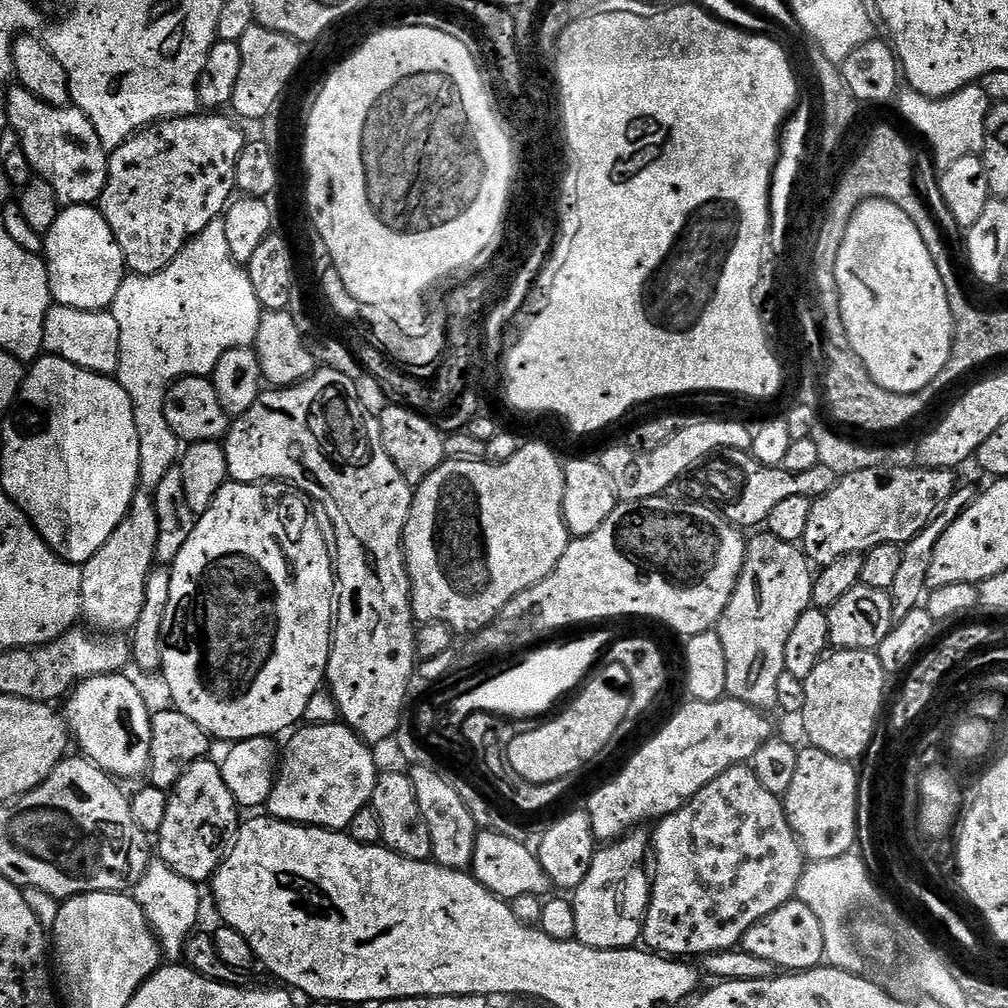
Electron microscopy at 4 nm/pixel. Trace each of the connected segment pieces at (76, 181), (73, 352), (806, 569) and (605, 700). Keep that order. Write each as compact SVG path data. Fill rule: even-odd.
M19 86L11 89L7 106L11 131L18 134L33 173L54 186L54 194L58 194L61 205L95 205L108 184L110 152L102 146L84 111L79 106L52 106Z
M61 304L49 308L44 323L44 352L100 376L115 377L120 361L120 331L115 311L91 312Z
M764 530L747 541L742 574L734 594L715 627L726 653L726 693L752 708L770 710L778 702L778 678L786 662L786 642L798 618L812 603L814 568L803 547Z
M591 680L575 693L576 701L561 716L545 724L537 723L510 742L510 766L514 766L514 770L518 770L518 774L531 784L552 784L556 780L572 778L579 768L586 767L615 738L624 719L629 719L629 693L615 688L608 680Z

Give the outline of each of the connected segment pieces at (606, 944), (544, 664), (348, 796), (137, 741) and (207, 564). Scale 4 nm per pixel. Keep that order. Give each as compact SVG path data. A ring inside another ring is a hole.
M633 830L626 836L613 840L601 847L592 859L584 881L574 889L574 926L575 939L586 946L595 948L630 948L643 937L644 919L648 913L648 904L652 900L653 877L644 869L644 859L650 856L650 836L644 830Z
M584 636L581 640L572 640L569 644L558 645L557 648L540 648L529 660L506 669L501 676L499 673L495 679L486 682L486 686L482 686L478 694L458 698L451 711L456 714L460 712L461 717L484 709L509 718L536 718L539 712L554 707L568 691L571 693L581 687L582 681L589 675L587 672L591 670L592 663L609 644L610 640L604 636Z
M343 722L300 726L288 738L288 745L285 748L283 745L282 755L278 760L276 781L266 805L267 815L274 820L284 820L288 824L306 824L310 828L346 830L350 822L354 822L354 814L358 814L358 810L371 805L378 775L376 756L372 753L375 751L355 730Z
M113 674L111 676L91 676L81 680L72 689L67 697L68 716L66 712L66 724L71 735L80 743L79 751L92 763L103 768L113 777L140 776L148 771L150 762L150 726L152 725L152 712L140 693L140 688L132 680L127 680L127 675Z
M232 480L232 481L231 481L231 482L229 482L229 483L227 483L227 484L224 484L224 485L223 485L223 486L222 486L222 490L218 490L218 494L217 494L217 495L216 495L216 497L215 497L215 498L214 498L214 502L210 502L210 506L209 506L209 507L208 507L208 509L206 509L206 511L205 511L205 512L202 512L202 513L199 513L199 516L198 516L198 519L197 519L197 522L196 522L196 525L195 525L195 526L194 526L194 534L190 534L190 539L189 539L189 540L187 540L187 541L186 541L186 546L182 546L182 550L178 550L178 558L177 558L177 559L176 559L176 561L174 561L174 562L173 562L173 563L172 563L172 565L171 565L171 566L170 566L170 567L171 567L171 569L172 569L172 577L171 577L171 578L170 578L170 602L166 602L166 614L165 614L165 615L164 615L164 621L163 621L163 622L162 622L162 642L163 642L163 643L164 643L164 645L163 645L163 646L162 646L162 662L161 662L161 663L160 663L160 666L161 666L161 669L162 669L162 677L163 677L163 676L164 676L164 680L165 680L165 682L166 682L166 683L168 683L168 692L169 692L169 694L170 694L170 695L172 695L172 700L173 700L173 701L172 701L172 700L171 700L171 703L172 703L172 704L173 704L173 705L174 705L174 707L175 707L175 709L176 709L176 711L177 711L177 712L181 712L181 713L182 713L182 714L186 714L186 718L190 718L190 719L191 719L191 720L193 720L193 722L198 722L198 726L202 726L202 730L206 730L206 734L207 734L207 735L208 735L208 736L209 736L209 738L211 738L211 739L212 739L212 740L213 740L213 741L216 741L216 740L228 740L228 741L227 741L227 742L235 742L235 741L238 741L238 740L245 740L245 739L246 739L246 738L258 738L258 737L259 737L259 736L270 736L270 737L275 737L275 736L276 736L276 735L277 735L277 733L276 733L276 732L284 732L284 731L285 731L285 732L284 732L284 733L287 733L287 732L288 732L288 731L289 731L289 730L292 730L292 729L295 729L295 728L296 728L296 727L297 727L297 725L299 725L299 724L300 724L300 723L301 723L301 721L303 721L303 719L304 719L304 711L305 711L305 710L306 710L306 706L308 706L308 705L309 705L309 703L310 703L310 698L311 698L311 696L312 696L312 695L314 695L314 694L315 694L315 693L316 693L316 692L318 692L318 691L321 691L321 688L322 688L322 685L323 685L323 684L324 684L324 683L325 683L325 680L326 680L326 677L327 677L327 674L328 674L328 659L329 659L329 658L330 658L330 654L331 654L331 653L332 653L332 633L333 633L333 631L334 631L334 597L335 597L335 596L336 596L336 595L337 595L337 592L338 592L338 585L337 585L337 583L336 583L336 569L335 569L335 567L334 567L334 552L333 552L333 549L332 549L332 548L331 548L331 547L330 547L330 540L329 540L329 537L328 537L328 536L327 536L327 535L326 535L326 532L325 532L325 536L326 536L326 537L324 537L324 532L323 532L323 530L322 530L322 529L320 529L320 524L319 524L319 522L318 522L318 521L316 521L316 516L315 516L315 514L314 514L314 513L312 513L312 508L311 508L311 506L312 506L312 507L313 507L313 505L312 505L312 504L311 504L311 503L309 503L309 501L308 501L308 500L307 500L307 499L305 499L305 497L304 497L304 496L303 496L303 495L301 495L301 493L300 493L300 492L299 492L299 491L296 491L296 490L293 490L293 489L292 489L292 488L291 488L291 487L289 487L289 485L287 485L287 484L285 484L285 483L283 483L283 482L261 482L261 483L258 483L258 484L243 484L243 483L242 483L242 482L238 482L238 481L237 481L237 480Z

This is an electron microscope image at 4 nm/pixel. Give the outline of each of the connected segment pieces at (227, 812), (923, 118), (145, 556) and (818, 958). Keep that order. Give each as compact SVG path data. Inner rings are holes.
M212 758L194 762L185 770L182 778L178 778L175 788L171 789L166 819L158 834L159 859L182 874L182 878L190 878L195 884L203 885L211 881L238 831L236 812L236 799L230 790L226 790L219 763L215 759L212 761Z
M983 85L966 87L942 99L930 99L909 88L903 92L898 98L903 116L928 140L941 165L947 166L960 158L979 155L983 151L985 122L992 105Z
M140 490L130 502L126 518L118 522L118 530L114 530L114 534L106 538L106 546L102 546L102 550L98 550L94 558L82 565L82 616L85 621L88 619L93 624L93 629L104 634L128 634L135 628L138 614L142 614L142 602L146 602L146 578L157 563L157 546L156 497Z
M797 899L786 902L786 906L780 906L774 914L766 914L766 918L752 926L744 935L742 948L766 962L774 962L777 970L788 974L821 967L826 960L822 922L818 922L810 906Z

